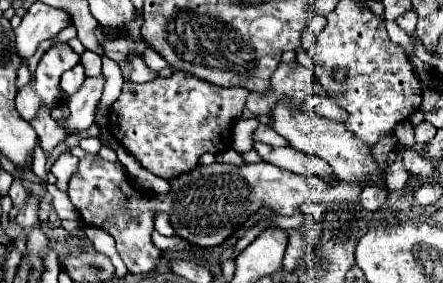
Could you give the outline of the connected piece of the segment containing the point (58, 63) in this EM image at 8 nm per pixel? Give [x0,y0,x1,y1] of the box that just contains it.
[16,43,80,121]

